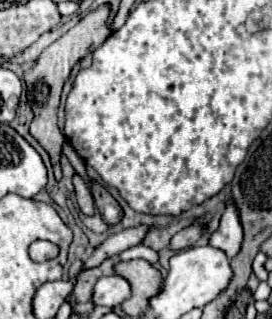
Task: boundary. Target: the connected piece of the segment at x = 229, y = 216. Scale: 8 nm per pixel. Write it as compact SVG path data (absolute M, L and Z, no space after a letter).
M226 201L226 211L220 219L220 229L216 229L210 235L208 245L224 251L228 259L232 259L240 251L242 223L240 223L240 215L238 215L238 209L236 209L234 201Z

